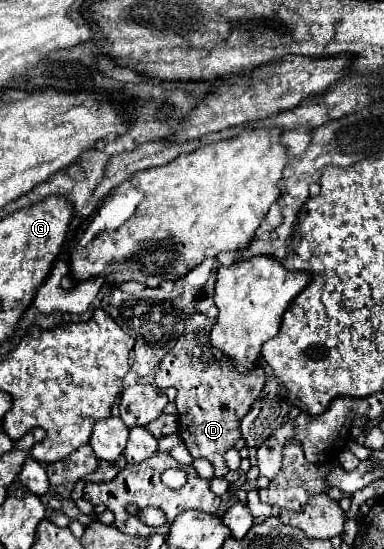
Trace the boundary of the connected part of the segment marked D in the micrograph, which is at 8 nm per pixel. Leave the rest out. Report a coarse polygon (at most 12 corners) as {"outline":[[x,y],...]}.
{"outline":[[206,314],[160,360],[154,384],[178,390],[178,434],[214,476],[266,378],[234,374]]}

